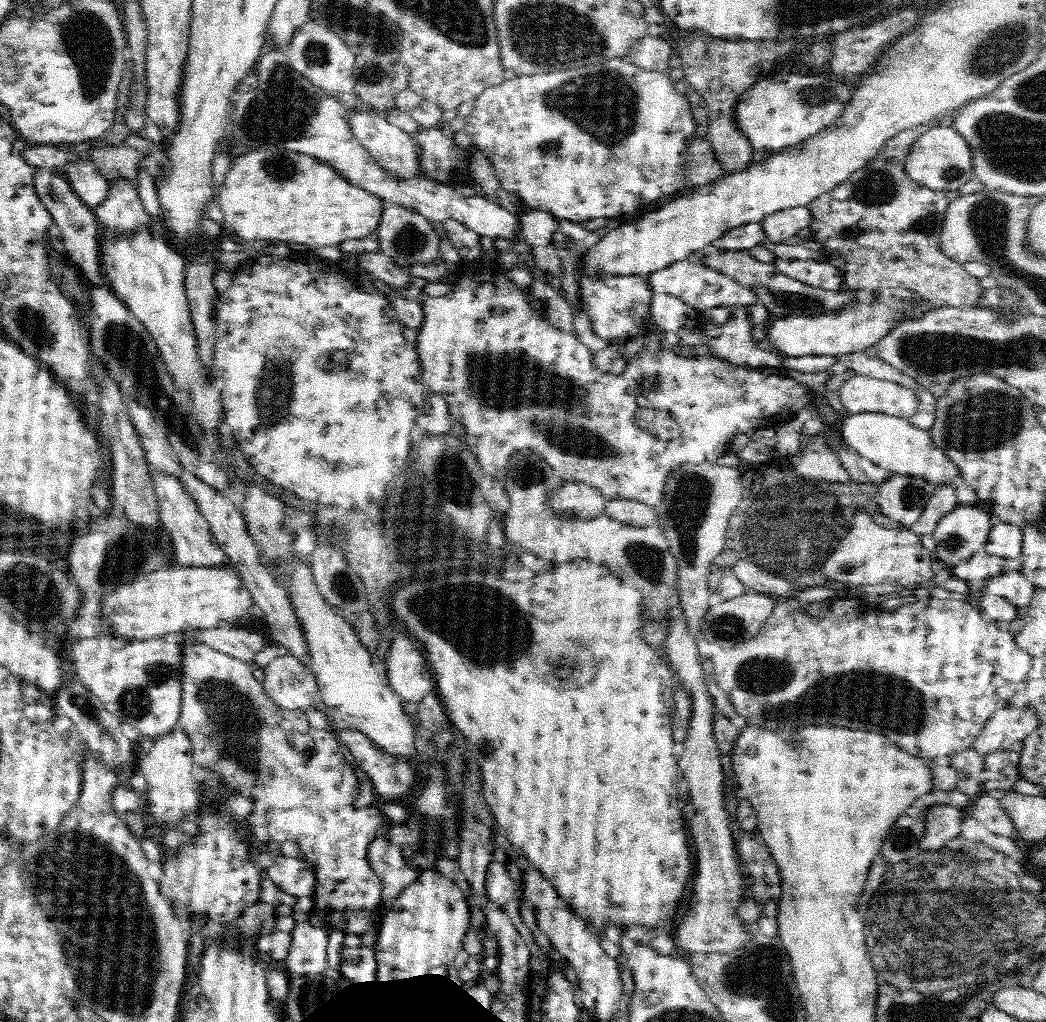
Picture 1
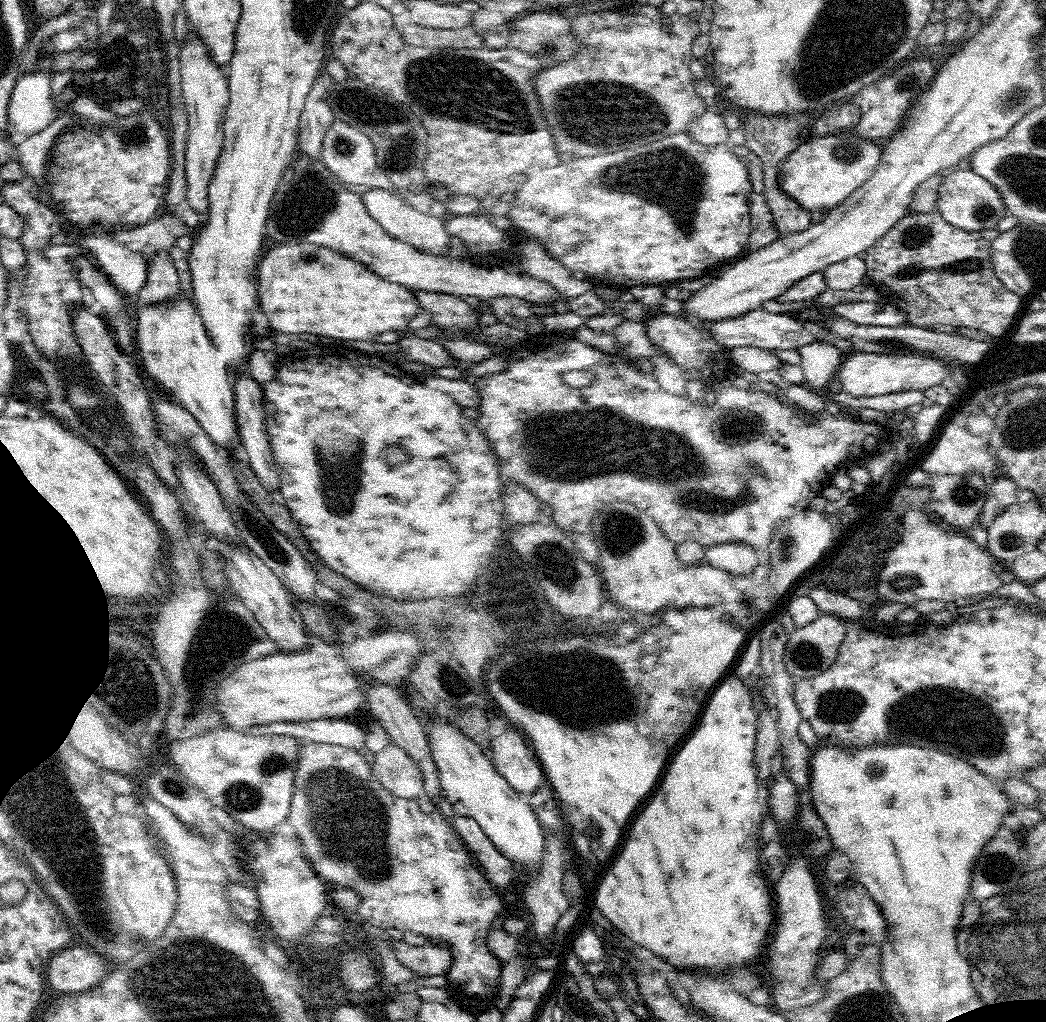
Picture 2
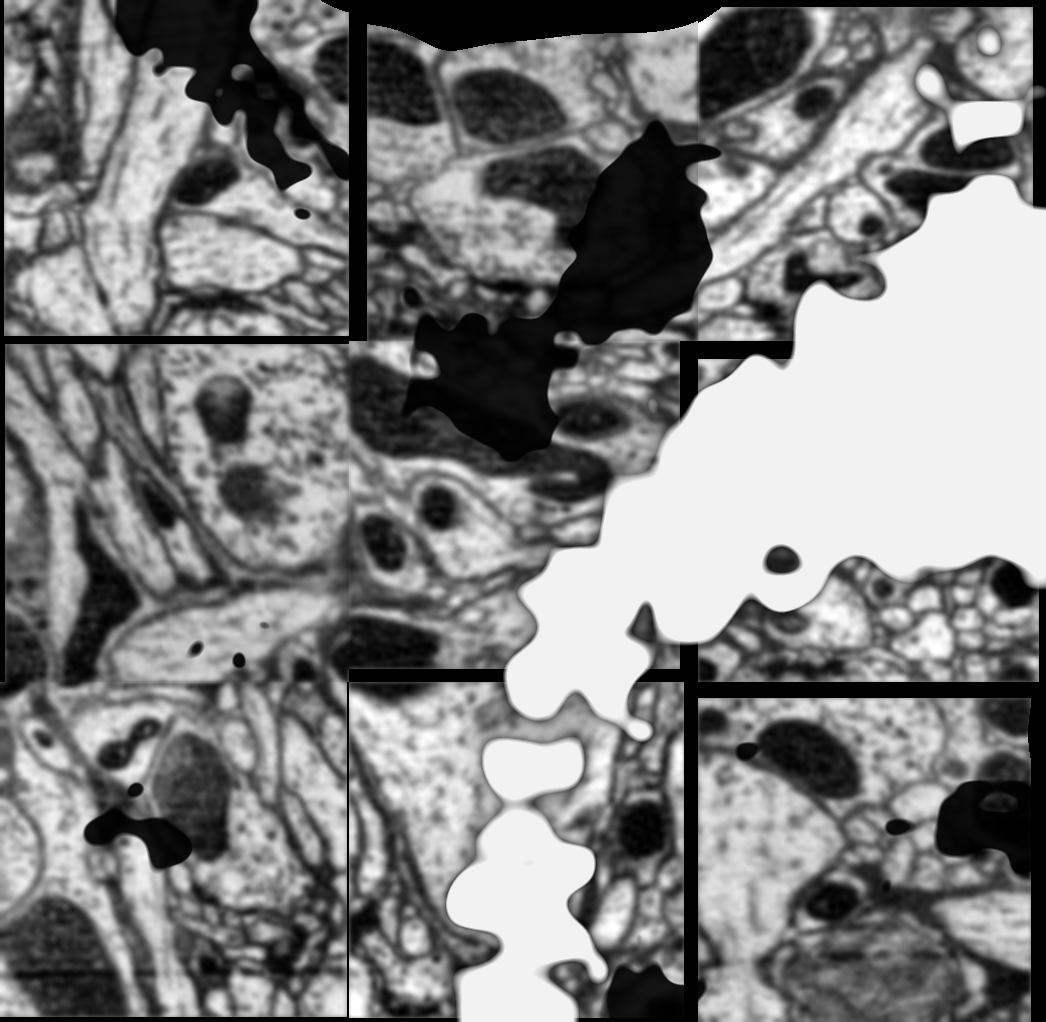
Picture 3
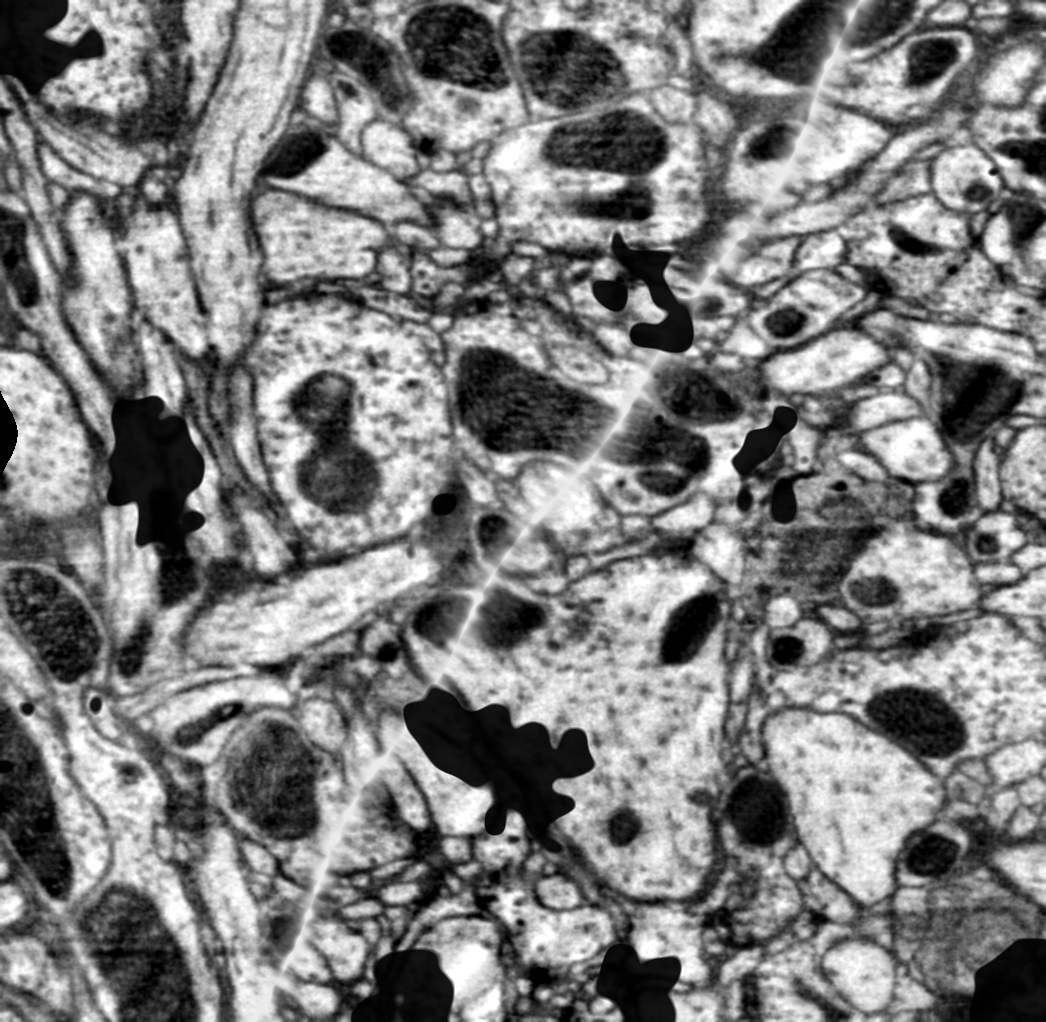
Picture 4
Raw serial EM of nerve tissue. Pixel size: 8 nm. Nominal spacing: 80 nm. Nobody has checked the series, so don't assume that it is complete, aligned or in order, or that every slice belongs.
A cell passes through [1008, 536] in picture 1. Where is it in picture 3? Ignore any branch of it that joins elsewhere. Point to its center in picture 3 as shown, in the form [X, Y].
[923, 598]

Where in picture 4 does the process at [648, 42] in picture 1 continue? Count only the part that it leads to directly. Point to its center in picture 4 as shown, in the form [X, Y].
[674, 103]

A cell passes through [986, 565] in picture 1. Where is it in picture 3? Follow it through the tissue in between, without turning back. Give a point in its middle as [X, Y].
[897, 619]

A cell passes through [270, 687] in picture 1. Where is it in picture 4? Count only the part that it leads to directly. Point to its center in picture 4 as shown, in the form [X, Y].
[324, 722]

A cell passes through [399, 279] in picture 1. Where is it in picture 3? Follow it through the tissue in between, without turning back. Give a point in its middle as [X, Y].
[299, 293]

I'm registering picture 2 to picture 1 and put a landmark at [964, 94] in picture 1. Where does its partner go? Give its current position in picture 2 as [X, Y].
[984, 138]

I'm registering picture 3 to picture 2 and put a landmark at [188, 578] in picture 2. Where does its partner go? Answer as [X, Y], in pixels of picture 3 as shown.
[72, 536]

